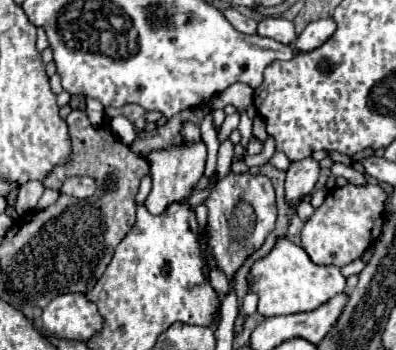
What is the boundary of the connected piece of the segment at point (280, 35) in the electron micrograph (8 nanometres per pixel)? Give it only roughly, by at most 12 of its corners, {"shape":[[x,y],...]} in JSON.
{"shape":[[281,16],[263,18],[257,26],[259,36],[291,44],[293,22]]}

